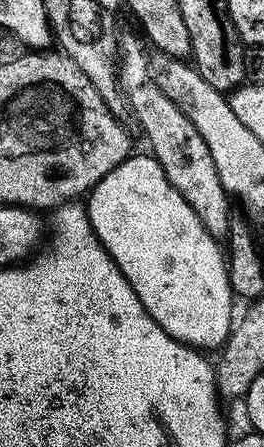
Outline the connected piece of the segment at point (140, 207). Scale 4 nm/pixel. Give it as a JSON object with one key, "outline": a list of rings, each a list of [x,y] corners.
{"outline":[[[137,153],[130,154],[128,159],[123,160],[118,167],[114,167],[113,170],[108,171],[106,175],[101,178],[95,191],[96,194],[99,193],[102,197],[97,198],[93,206],[88,206],[89,223],[92,224],[93,231],[96,232],[97,239],[103,244],[105,251],[115,260],[117,268],[127,277],[127,281],[132,285],[134,293],[139,297],[139,301],[145,307],[145,312],[147,312],[172,339],[194,349],[205,349],[201,347],[220,348],[227,338],[229,338],[230,330],[235,323],[235,316],[233,317],[235,294],[230,287],[229,268],[226,260],[223,258],[222,244],[218,242],[218,240],[213,239],[211,233],[207,233],[203,221],[199,221],[199,217],[191,209],[191,205],[187,205],[187,201],[174,189],[171,185],[171,181],[167,181],[167,177],[163,173],[159,161],[154,159],[152,154],[144,154],[145,155],[137,155]]]}

